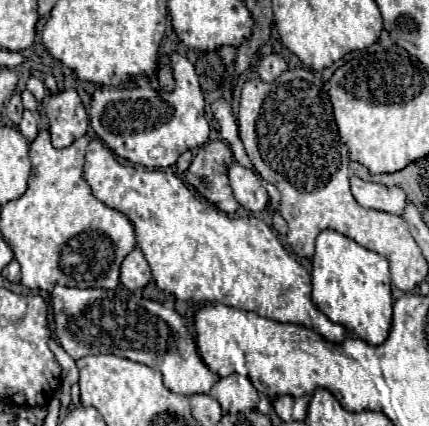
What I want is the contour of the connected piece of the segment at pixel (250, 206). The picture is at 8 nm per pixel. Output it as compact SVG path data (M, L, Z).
M232 163L228 169L228 177L230 177L230 187L234 191L236 201L250 213L260 213L266 209L268 205L268 191L262 185L260 177L248 169L242 167L238 163Z

